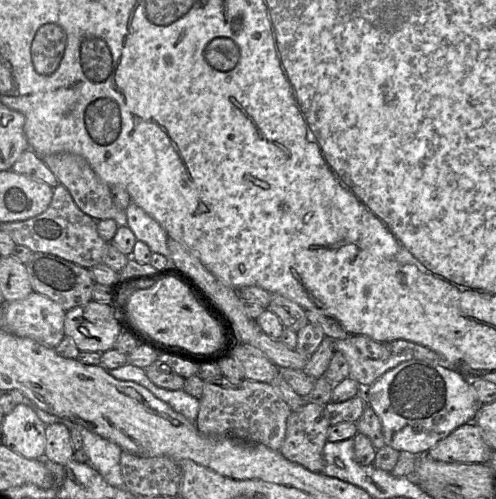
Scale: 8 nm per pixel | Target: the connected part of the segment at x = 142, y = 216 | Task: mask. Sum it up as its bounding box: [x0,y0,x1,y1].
[126,199,170,258]

